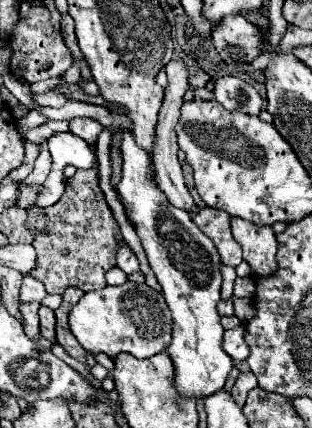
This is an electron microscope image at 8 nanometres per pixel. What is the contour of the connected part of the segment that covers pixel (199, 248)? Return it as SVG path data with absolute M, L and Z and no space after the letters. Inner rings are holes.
M129 132L123 134L121 152L123 152L123 178L117 186L117 190L123 198L123 202L127 204L127 216L135 224L135 232L141 238L141 244L147 252L151 270L155 272L155 276L163 288L163 298L165 298L165 302L171 310L171 316L173 316L173 340L171 340L167 352L175 366L175 388L185 398L207 398L223 388L227 374L233 368L233 360L221 346L225 330L223 330L223 326L219 322L219 314L215 310L215 306L219 302L219 290L221 290L219 252L217 252L215 244L191 222L191 216L185 210L171 206L169 200L163 196L163 192L159 192L155 178L153 178L155 174L153 174L151 158L147 156L147 152L143 152L143 148L139 148L135 144L135 140L131 140Z

